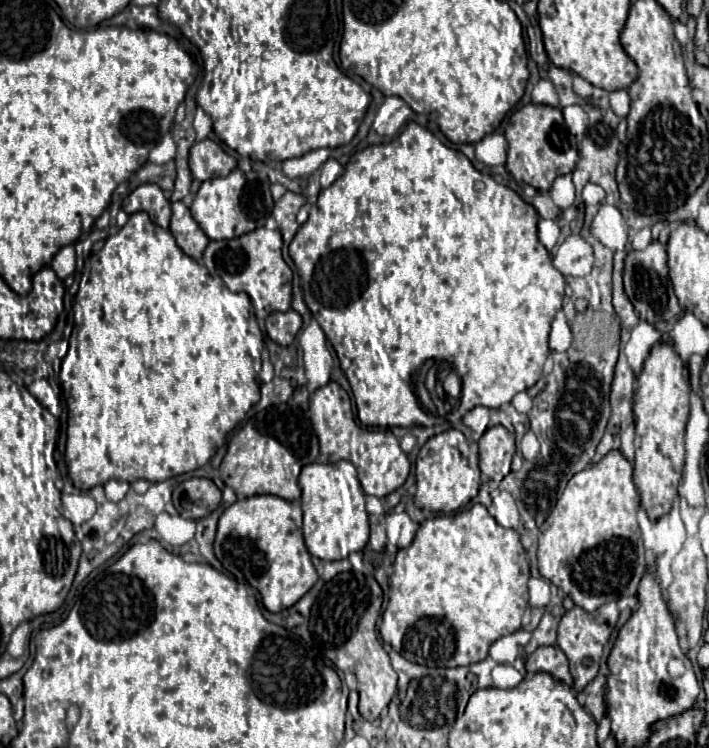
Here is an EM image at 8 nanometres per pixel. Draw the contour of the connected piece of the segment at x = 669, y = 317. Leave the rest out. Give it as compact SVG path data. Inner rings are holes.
M658 240L650 242L646 250L630 250L626 260L624 260L624 290L636 308L638 316L650 324L654 324L664 340L670 340L668 334L672 330L672 324L676 316L682 312L678 298L674 294L670 276L668 276L668 266L666 266L666 246L660 244Z

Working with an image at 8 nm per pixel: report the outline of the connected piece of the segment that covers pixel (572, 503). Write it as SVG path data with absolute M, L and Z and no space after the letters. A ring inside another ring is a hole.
M612 450L598 464L570 478L554 510L540 526L540 574L586 612L622 596L636 596L638 582L646 572L644 544L636 520L638 502L632 464L620 450Z

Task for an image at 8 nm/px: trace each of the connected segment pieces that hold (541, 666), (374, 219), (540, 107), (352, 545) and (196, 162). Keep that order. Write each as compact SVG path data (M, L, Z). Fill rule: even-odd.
M542 646L536 652L532 652L526 660L526 670L528 670L528 674L548 672L548 674L552 674L552 678L572 686L572 674L568 670L568 658L556 646Z
M416 122L406 124L406 128L392 138L390 142L378 144L378 146L368 146L360 152L356 152L340 178L336 182L322 190L318 196L318 202L310 210L310 218L300 226L298 234L294 236L290 244L290 256L294 262L302 262L302 274L300 278L306 278L310 282L310 274L314 274L314 266L326 258L326 254L334 254L334 250L342 250L342 246L358 246L358 250L366 250L366 274L370 274L370 286L362 290L362 298L358 302L350 302L346 310L340 310L340 316L320 316L316 322L322 326L328 342L336 350L336 356L340 360L340 368L346 374L356 410L358 410L358 420L364 426L374 426L374 428L412 428L412 426L442 426L450 428L456 426L466 412L470 412L474 406L486 406L486 408L500 408L508 404L518 392L528 390L530 386L536 384L536 380L542 376L542 366L548 358L548 334L550 334L550 324L556 316L556 312L562 308L564 300L564 276L552 266L552 258L548 250L540 244L538 240L538 230L536 230L538 214L534 206L526 204L514 190L498 184L492 176L480 174L470 160L452 148L446 148L430 130L418 126ZM460 362L466 364L466 374L458 374L460 384L462 384L462 400L456 402L450 400L448 394L444 392L444 380L450 372L458 372Z
M526 104L516 110L506 128L508 160L506 168L516 182L524 182L540 192L548 192L554 178L574 170L578 162L578 148L572 144L570 132L564 124L562 110L544 104Z
M340 460L336 464L308 464L300 472L298 480L302 488L304 510L304 540L312 556L320 560L342 560L352 552L358 552L370 540L368 512L364 506L364 490L358 482L356 468Z
M206 138L190 148L190 172L200 182L218 176L228 176L234 168L236 160L228 156L214 140Z

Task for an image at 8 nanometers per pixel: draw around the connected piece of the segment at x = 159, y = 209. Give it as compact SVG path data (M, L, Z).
M140 184L134 192L130 192L128 198L122 202L122 210L126 214L134 214L144 210L150 220L164 230L170 224L170 200L164 196L160 186L156 184Z

